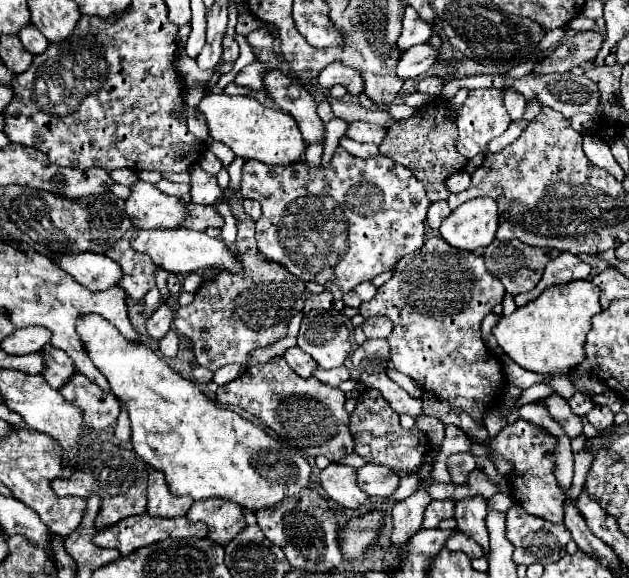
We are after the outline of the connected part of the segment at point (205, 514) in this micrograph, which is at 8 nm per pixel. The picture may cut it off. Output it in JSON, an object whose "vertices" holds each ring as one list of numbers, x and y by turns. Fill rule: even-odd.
{"vertices":[[195,501,185,519,207,523,209,539,219,545,227,545,247,525,241,507,233,505,233,501]]}

